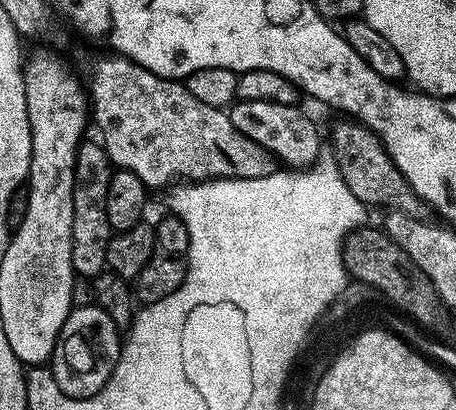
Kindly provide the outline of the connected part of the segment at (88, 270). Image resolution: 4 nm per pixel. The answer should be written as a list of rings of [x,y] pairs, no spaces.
[[[86,140],[77,149],[73,192],[73,242],[71,243],[71,263],[74,274],[77,277],[90,279],[106,272],[107,243],[115,232],[107,223],[107,186],[111,183],[115,166],[105,154],[104,144],[94,141]]]

